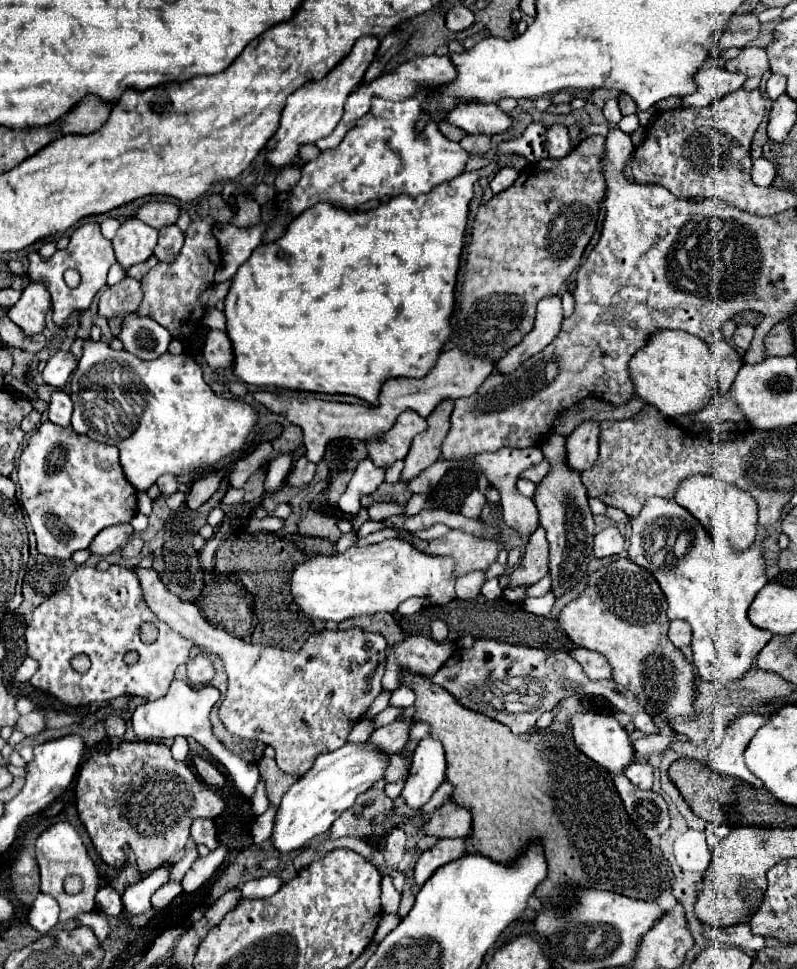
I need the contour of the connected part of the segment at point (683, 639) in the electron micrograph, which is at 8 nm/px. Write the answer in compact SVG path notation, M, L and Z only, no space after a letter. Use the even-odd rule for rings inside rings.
M672 620L670 622L670 640L678 646L678 648L684 648L684 646L690 646L690 640L692 640L692 630L688 624L684 624L682 620Z

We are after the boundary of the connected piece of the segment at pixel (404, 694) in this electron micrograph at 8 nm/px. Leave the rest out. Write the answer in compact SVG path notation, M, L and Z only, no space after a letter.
M396 688L394 692L392 692L392 696L390 696L390 702L392 702L392 706L394 708L408 708L408 706L412 706L414 704L414 692L410 690L410 688Z

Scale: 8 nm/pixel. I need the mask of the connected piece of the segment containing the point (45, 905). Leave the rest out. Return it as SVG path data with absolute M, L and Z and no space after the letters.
M40 892L38 898L34 900L32 908L30 908L28 922L30 922L30 926L34 926L38 932L46 934L46 932L50 932L50 930L58 924L58 912L60 912L58 902L56 902L50 894Z

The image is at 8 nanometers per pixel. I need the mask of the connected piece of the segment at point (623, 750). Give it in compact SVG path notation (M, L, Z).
M584 712L576 714L572 718L572 736L580 752L584 752L588 758L596 760L596 764L604 766L610 772L624 772L632 762L634 762L634 746L632 740L628 738L626 730L610 716L594 714L594 712Z

